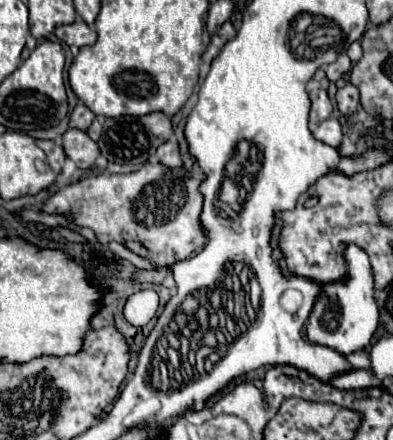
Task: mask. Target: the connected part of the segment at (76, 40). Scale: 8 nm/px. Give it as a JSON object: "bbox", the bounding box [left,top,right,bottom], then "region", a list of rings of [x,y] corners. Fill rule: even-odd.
{"bbox":[55,19,97,47],"region":[[[75,19],[69,25],[59,25],[55,29],[55,35],[69,43],[69,45],[77,45],[77,47],[85,47],[85,45],[93,45],[97,39],[97,33],[83,21],[83,19]]]}

